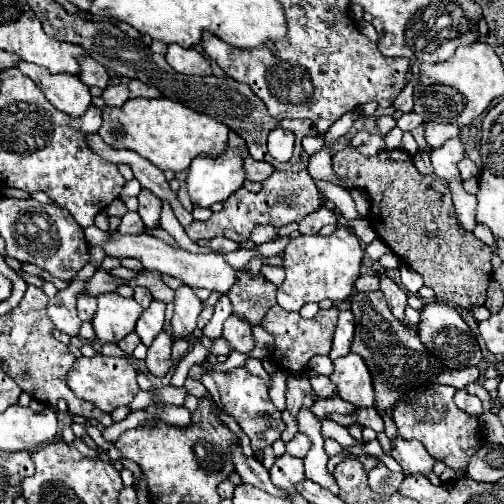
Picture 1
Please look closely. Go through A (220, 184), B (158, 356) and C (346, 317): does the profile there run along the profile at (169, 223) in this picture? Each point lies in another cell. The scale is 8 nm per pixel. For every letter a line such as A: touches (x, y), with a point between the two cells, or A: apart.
A: apart
B: apart
C: apart

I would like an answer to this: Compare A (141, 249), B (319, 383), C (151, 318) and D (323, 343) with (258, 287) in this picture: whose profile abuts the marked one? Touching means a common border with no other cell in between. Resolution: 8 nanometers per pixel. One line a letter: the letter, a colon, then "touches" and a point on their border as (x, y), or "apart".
A: touches (233, 283)
B: apart
C: apart
D: touches (265, 314)

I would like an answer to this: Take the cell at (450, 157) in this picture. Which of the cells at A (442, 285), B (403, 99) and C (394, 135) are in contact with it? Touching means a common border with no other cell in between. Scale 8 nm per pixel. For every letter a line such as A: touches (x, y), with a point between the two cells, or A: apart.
A: touches (440, 176)
B: apart
C: apart

